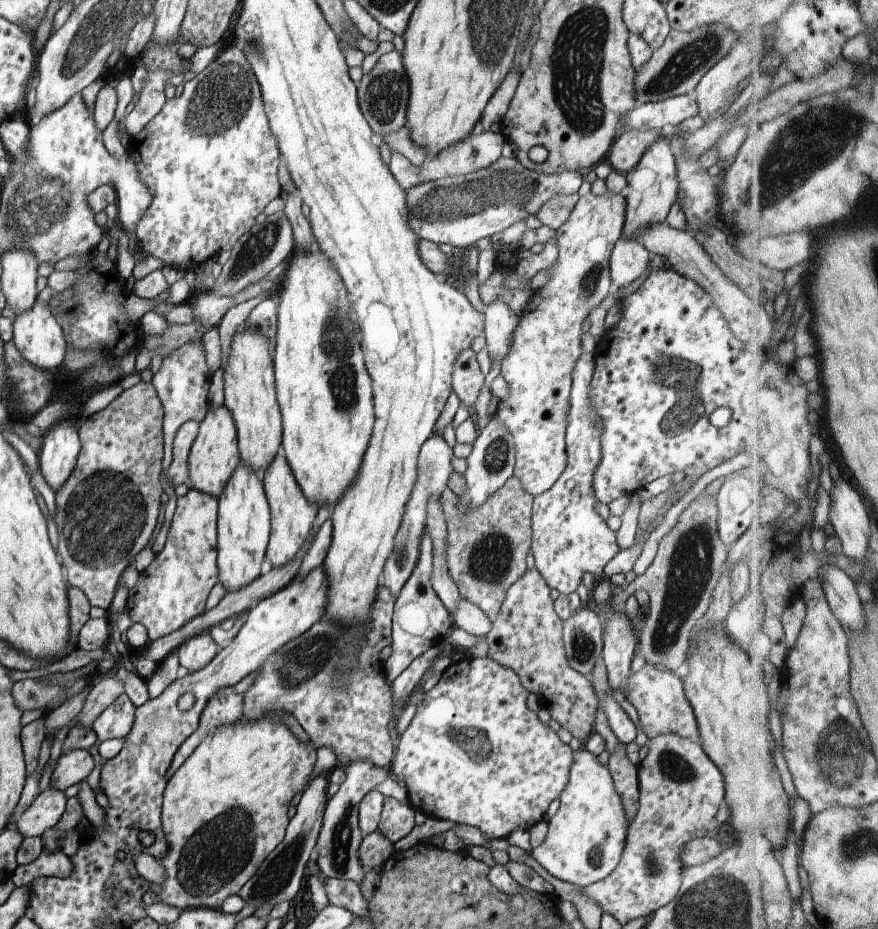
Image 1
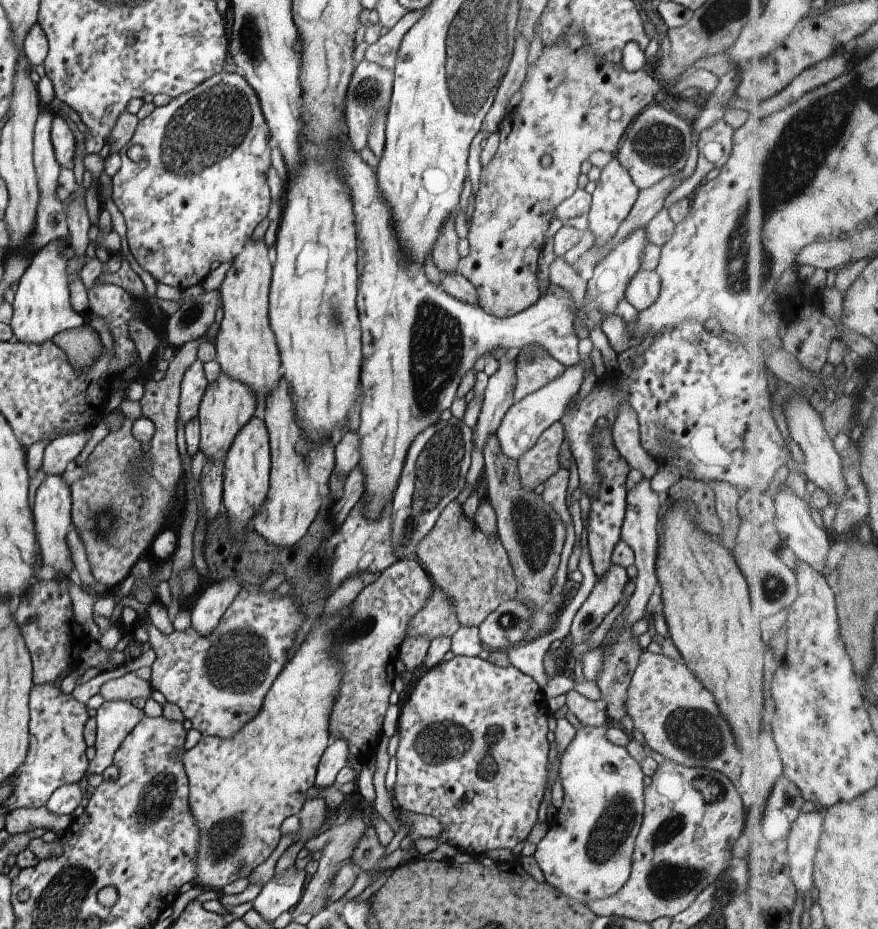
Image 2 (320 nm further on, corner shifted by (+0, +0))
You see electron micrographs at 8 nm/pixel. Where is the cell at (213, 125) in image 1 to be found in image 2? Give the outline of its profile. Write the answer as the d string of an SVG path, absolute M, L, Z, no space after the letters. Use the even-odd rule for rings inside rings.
M227 71L220 72L208 78L193 90L174 97L166 106L155 107L150 116L139 120L132 139L126 144L126 147L119 152L121 168L112 180L112 200L118 207L118 210L122 212L124 220L126 221L128 248L134 256L134 260L136 260L144 270L150 272L157 282L174 286L174 288L180 288L182 291L191 286L200 285L211 272L210 268L212 268L212 263L217 261L222 264L223 262L234 260L236 256L244 250L246 242L251 239L254 228L268 216L268 210L272 200L267 182L267 173L271 165L273 143L266 124L261 112L258 96L252 89L252 86L248 84L239 72L232 74ZM135 144L140 145L144 152L140 162L133 162L127 156L128 148Z

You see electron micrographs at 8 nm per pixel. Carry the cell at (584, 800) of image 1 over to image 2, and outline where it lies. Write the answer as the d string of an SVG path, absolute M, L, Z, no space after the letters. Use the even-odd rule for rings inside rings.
M608 724L580 728L562 752L559 779L563 788L563 804L550 823L548 834L538 843L533 855L544 874L545 882L583 905L612 896L626 884L632 871L634 840L643 818L644 774L626 747L606 740L604 734Z

